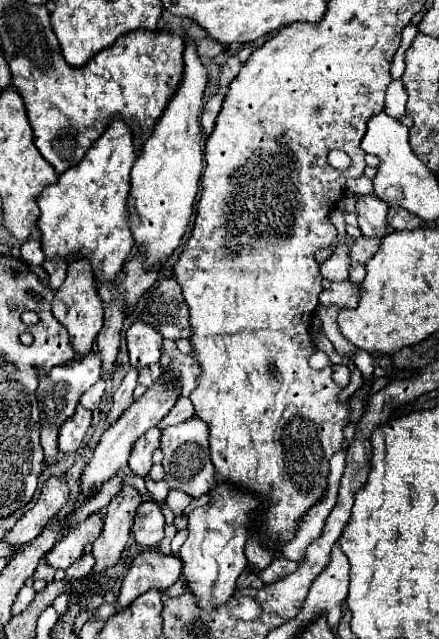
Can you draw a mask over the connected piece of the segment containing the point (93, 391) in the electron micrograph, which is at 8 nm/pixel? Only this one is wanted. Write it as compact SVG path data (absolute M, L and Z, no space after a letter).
M99 380L97 384L93 384L93 386L81 396L81 406L89 408L89 410L95 410L95 408L99 406L99 402L101 402L103 392L105 392L105 382Z

